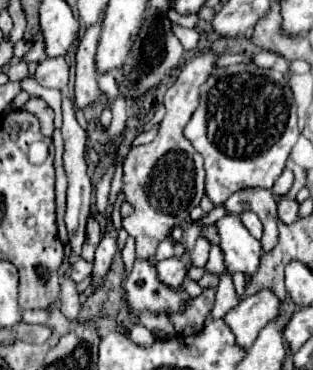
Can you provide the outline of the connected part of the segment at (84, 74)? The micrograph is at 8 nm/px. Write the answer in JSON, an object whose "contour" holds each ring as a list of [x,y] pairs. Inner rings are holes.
{"contour":[[[101,22],[89,26],[85,36],[79,42],[77,48],[77,76],[75,76],[75,106],[85,110],[87,106],[93,106],[99,98],[99,84],[97,84],[97,66],[95,66],[95,52],[99,42],[99,28]]]}

